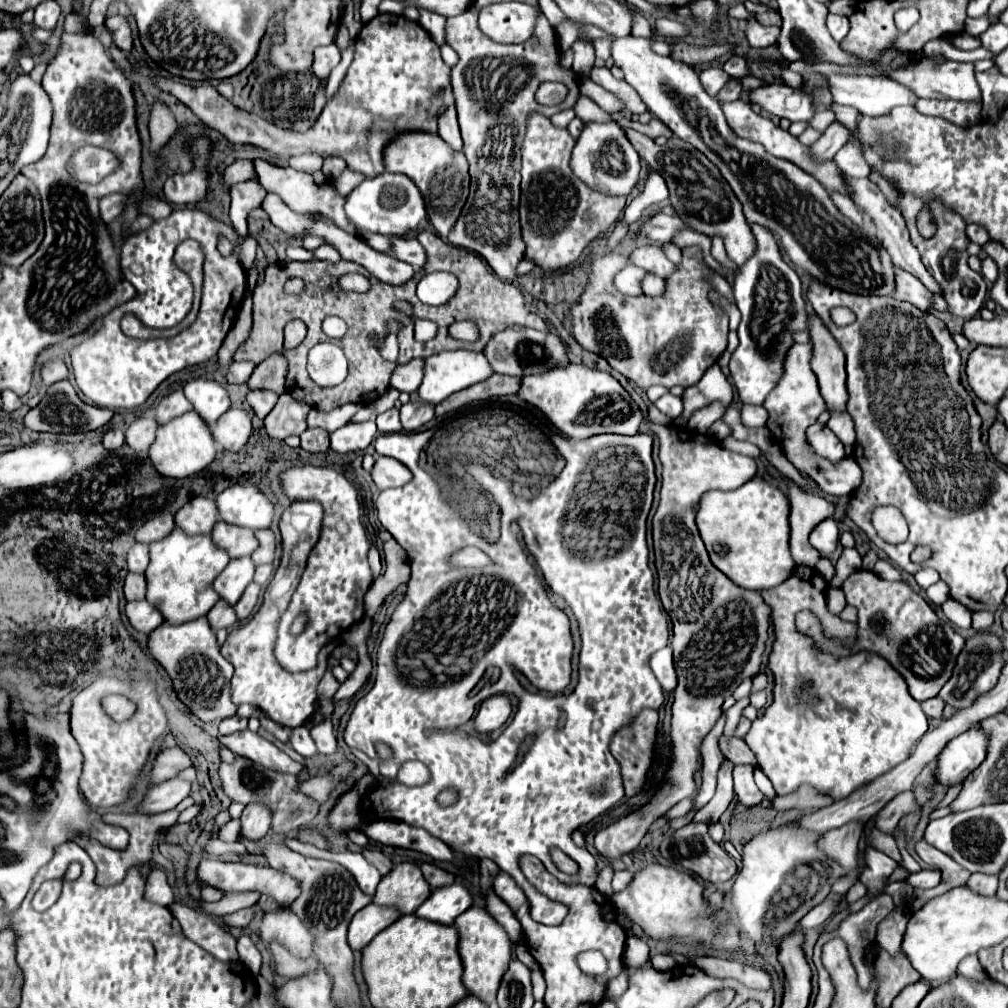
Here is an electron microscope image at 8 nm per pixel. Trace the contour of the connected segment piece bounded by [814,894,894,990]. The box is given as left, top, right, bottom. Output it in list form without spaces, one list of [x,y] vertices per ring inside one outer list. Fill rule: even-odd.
[[[888,894],[876,896],[860,912],[848,916],[838,926],[838,930],[820,936],[818,942],[816,942],[816,946],[814,946],[814,958],[820,958],[822,956],[824,942],[828,942],[832,938],[844,940],[846,942],[846,948],[850,952],[850,962],[854,964],[856,974],[858,974],[858,984],[868,990],[870,980],[872,980],[872,974],[870,974],[870,968],[864,966],[864,962],[862,962],[864,960],[864,948],[874,942],[874,938],[876,938],[876,924],[882,918],[886,918],[892,910],[894,910],[894,902],[892,902],[892,898]]]

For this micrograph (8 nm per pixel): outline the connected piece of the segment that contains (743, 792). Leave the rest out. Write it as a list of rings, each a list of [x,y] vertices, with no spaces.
[[[734,766],[734,792],[744,806],[754,806],[762,800],[762,792],[754,784],[752,766]]]

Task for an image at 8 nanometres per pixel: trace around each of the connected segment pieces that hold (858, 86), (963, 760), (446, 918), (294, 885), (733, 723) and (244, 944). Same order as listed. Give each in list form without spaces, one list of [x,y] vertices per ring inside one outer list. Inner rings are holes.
[[[830,74],[826,76],[826,82],[834,102],[854,106],[868,116],[888,114],[890,108],[900,104],[916,104],[916,94],[890,78]]]
[[[978,726],[966,730],[946,744],[938,756],[938,778],[942,784],[952,786],[962,782],[974,768],[978,768],[986,756],[988,738]]]
[[[454,882],[450,886],[432,890],[426,902],[418,906],[416,916],[440,924],[454,924],[456,916],[460,916],[470,906],[472,906],[470,892],[462,884]]]
[[[204,860],[202,866],[198,868],[198,880],[202,884],[210,884],[214,888],[220,888],[224,892],[242,892],[242,890],[258,890],[258,892],[266,892],[270,894],[274,900],[278,900],[280,906],[290,906],[298,894],[300,894],[300,886],[298,880],[294,880],[290,874],[286,872],[278,872],[272,868],[260,868],[260,866],[250,866],[250,864],[240,864],[240,862],[222,862],[222,860]]]
[[[750,696],[736,701],[732,707],[725,711],[726,722],[723,731],[725,736],[733,736],[734,731],[736,730],[739,720],[742,716],[742,711],[746,706],[749,705],[749,703]]]
[[[248,936],[238,938],[238,956],[250,968],[250,972],[258,976],[258,972],[260,972],[260,952]]]

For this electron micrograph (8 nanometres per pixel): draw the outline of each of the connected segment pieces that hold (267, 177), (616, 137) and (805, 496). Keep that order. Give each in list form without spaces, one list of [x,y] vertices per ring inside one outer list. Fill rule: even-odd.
[[[256,160],[254,162],[254,168],[256,168],[256,174],[260,178],[260,184],[266,192],[274,192],[278,194],[294,212],[300,212],[300,214],[324,214],[328,216],[330,220],[334,220],[340,228],[344,230],[350,230],[350,222],[344,214],[344,202],[346,198],[340,198],[334,188],[332,188],[332,182],[318,170],[314,174],[306,174],[306,172],[298,172],[298,170],[292,170],[292,168],[278,168],[266,160]]]
[[[588,122],[574,146],[570,166],[582,182],[586,182],[590,188],[612,194],[612,196],[628,196],[630,190],[638,182],[640,172],[640,156],[630,146],[630,140],[626,138],[626,132],[616,122]]]
[[[790,484],[790,550],[796,566],[816,568],[820,554],[810,546],[810,532],[826,518],[834,516],[834,504],[818,494],[802,492],[798,486]]]

